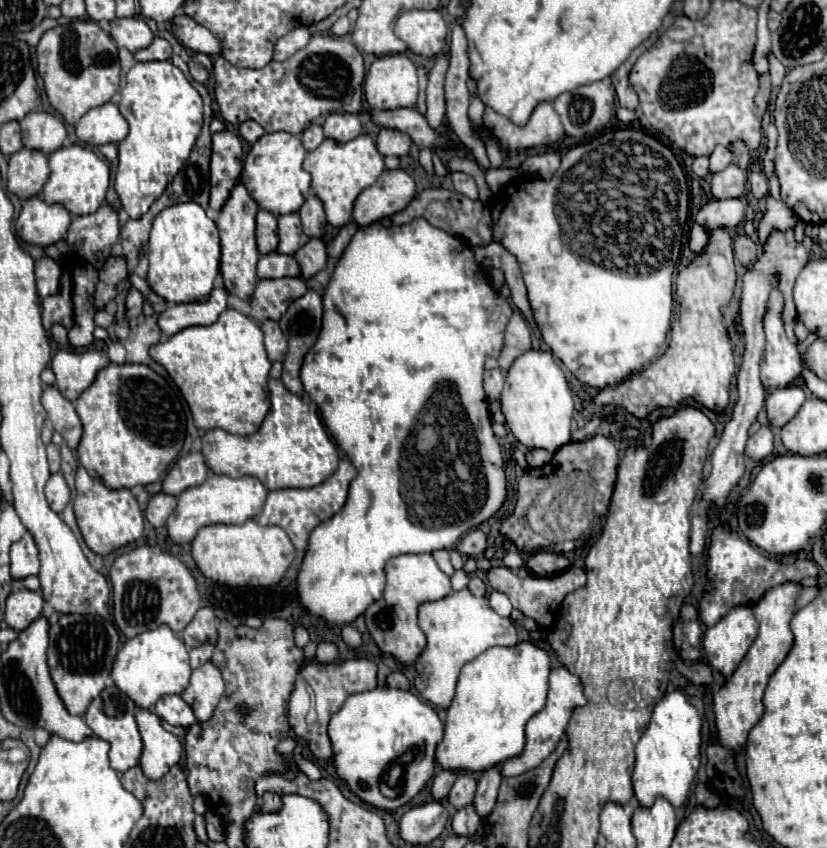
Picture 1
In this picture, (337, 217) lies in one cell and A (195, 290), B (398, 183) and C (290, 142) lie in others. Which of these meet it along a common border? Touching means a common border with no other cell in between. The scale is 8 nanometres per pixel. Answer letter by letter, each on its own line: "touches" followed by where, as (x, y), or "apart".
A: apart
B: touches (361, 192)
C: touches (307, 171)

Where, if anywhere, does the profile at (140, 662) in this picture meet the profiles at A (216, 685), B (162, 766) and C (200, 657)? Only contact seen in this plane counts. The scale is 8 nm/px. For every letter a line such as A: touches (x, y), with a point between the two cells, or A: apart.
A: touches (188, 683)
B: touches (144, 708)
C: touches (188, 659)

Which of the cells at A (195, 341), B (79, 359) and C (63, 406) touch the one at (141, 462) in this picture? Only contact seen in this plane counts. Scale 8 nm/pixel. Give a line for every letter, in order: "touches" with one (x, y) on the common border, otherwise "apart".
A: touches (178, 392)
B: touches (92, 383)
C: touches (81, 424)

